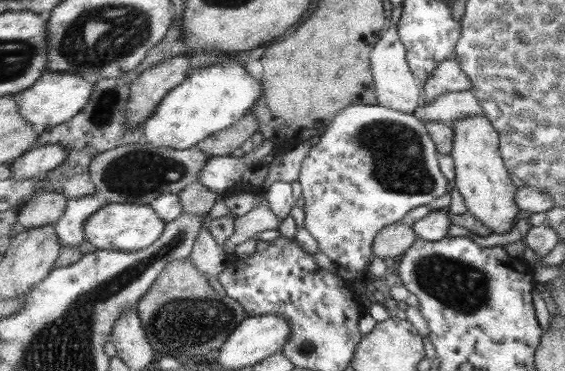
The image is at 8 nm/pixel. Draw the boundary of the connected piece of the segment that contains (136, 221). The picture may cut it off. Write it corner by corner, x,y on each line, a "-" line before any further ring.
104,203
84,221
84,239
96,250
134,252
154,244
165,229
165,222
149,205

